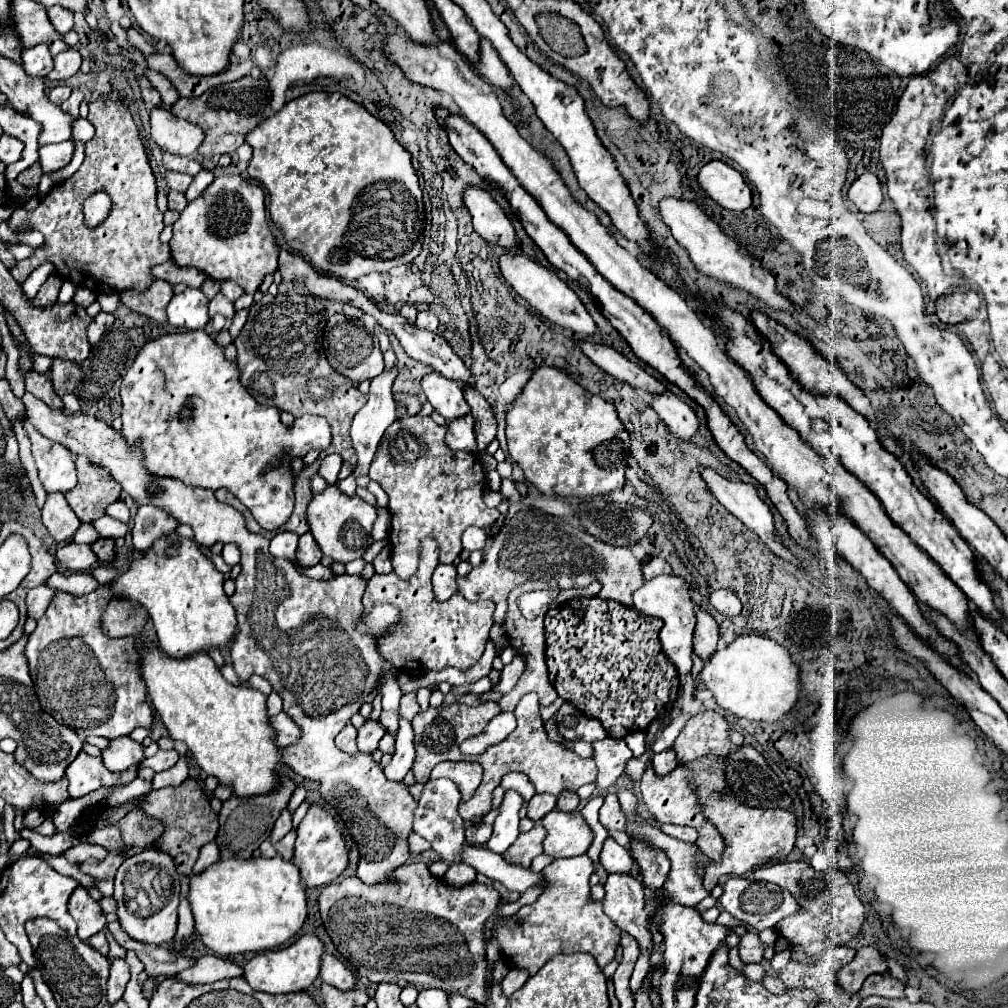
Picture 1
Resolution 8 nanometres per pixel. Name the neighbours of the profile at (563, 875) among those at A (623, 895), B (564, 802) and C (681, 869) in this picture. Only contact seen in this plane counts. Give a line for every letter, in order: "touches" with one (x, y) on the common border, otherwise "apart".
A: touches (610, 917)
B: apart
C: apart

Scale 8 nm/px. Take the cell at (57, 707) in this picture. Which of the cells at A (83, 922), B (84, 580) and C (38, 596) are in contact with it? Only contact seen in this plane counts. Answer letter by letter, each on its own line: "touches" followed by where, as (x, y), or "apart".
A: apart
B: touches (77, 595)
C: touches (47, 606)

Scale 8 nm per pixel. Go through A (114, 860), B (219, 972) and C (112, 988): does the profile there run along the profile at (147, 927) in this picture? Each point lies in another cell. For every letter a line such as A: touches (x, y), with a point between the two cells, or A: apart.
A: touches (117, 868)
B: apart
C: apart

